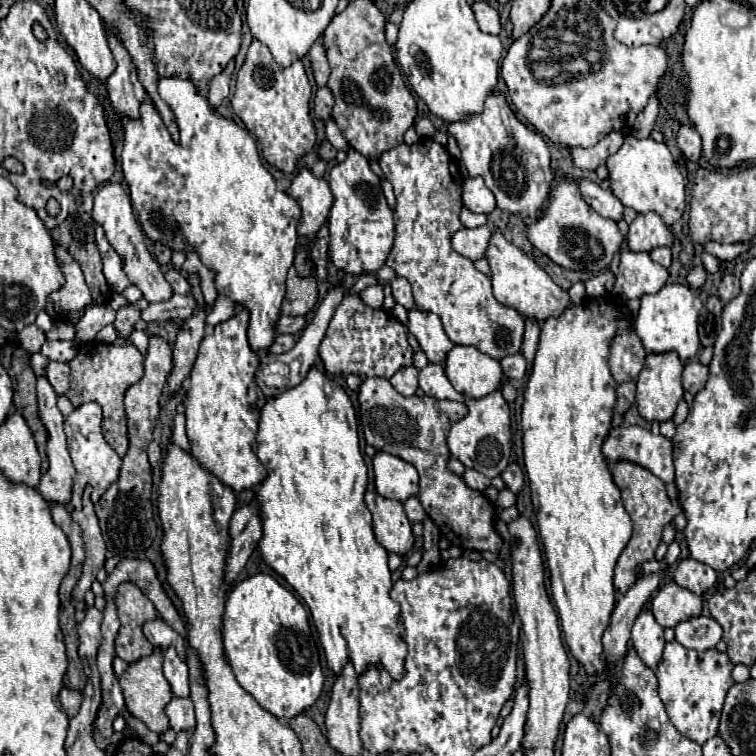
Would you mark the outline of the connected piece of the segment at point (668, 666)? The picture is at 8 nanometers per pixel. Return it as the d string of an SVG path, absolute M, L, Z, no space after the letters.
M676 641L666 643L664 647L664 657L656 669L660 699L664 701L664 707L672 725L684 737L696 741L698 745L706 743L718 733L720 711L728 689L734 685L732 667L734 665L728 653L720 653L716 649L692 651L678 645Z

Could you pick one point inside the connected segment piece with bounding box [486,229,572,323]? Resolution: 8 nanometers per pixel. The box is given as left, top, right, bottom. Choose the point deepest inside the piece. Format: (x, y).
(519, 283)

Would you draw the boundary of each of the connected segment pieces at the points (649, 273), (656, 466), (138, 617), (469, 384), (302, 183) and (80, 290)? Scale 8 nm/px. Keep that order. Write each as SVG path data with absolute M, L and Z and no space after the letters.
M620 219L618 227L624 233L624 245L622 245L620 271L616 275L616 283L612 289L614 295L620 299L642 299L642 295L658 293L668 281L668 271L662 265L654 263L648 253L628 251L626 249L628 223Z
M612 427L602 445L602 453L608 463L630 461L652 471L664 483L674 481L672 443L662 435L652 435L644 427Z
M128 581L118 587L116 605L122 621L116 637L116 655L126 663L136 663L154 649L144 637L142 625L150 619L156 619L156 609L152 601L134 583Z
M456 345L448 353L444 369L454 389L464 397L474 399L494 393L504 377L500 361L472 345L470 347Z
M302 169L292 179L288 195L294 201L298 201L302 209L302 219L298 223L298 235L306 239L314 237L318 229L324 225L324 221L328 219L330 207L334 203L334 197L332 197L332 191L326 179L318 179L308 169Z
M56 245L56 261L60 265L60 271L66 277L66 283L58 291L48 295L46 311L52 317L60 317L62 313L68 313L68 311L80 311L92 303L90 289L84 283L80 265L60 245Z

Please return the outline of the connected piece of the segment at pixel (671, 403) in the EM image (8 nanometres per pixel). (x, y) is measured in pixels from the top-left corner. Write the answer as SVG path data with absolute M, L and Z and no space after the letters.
M650 353L646 357L646 363L644 363L644 369L640 371L638 375L638 389L636 389L636 405L638 405L638 413L642 419L646 419L648 423L652 421L658 421L658 423L664 423L664 421L670 421L676 413L676 407L678 407L678 401L682 399L682 361L678 359L676 353L664 353L664 355L656 355L656 353Z

